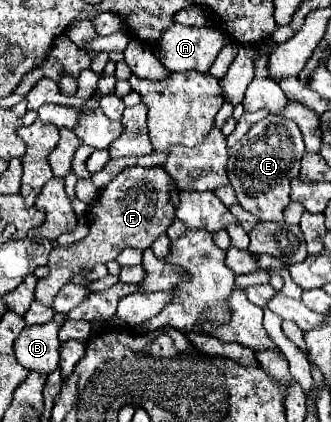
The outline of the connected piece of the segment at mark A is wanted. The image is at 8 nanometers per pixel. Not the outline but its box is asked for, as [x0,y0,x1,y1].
[155,23,227,75]

